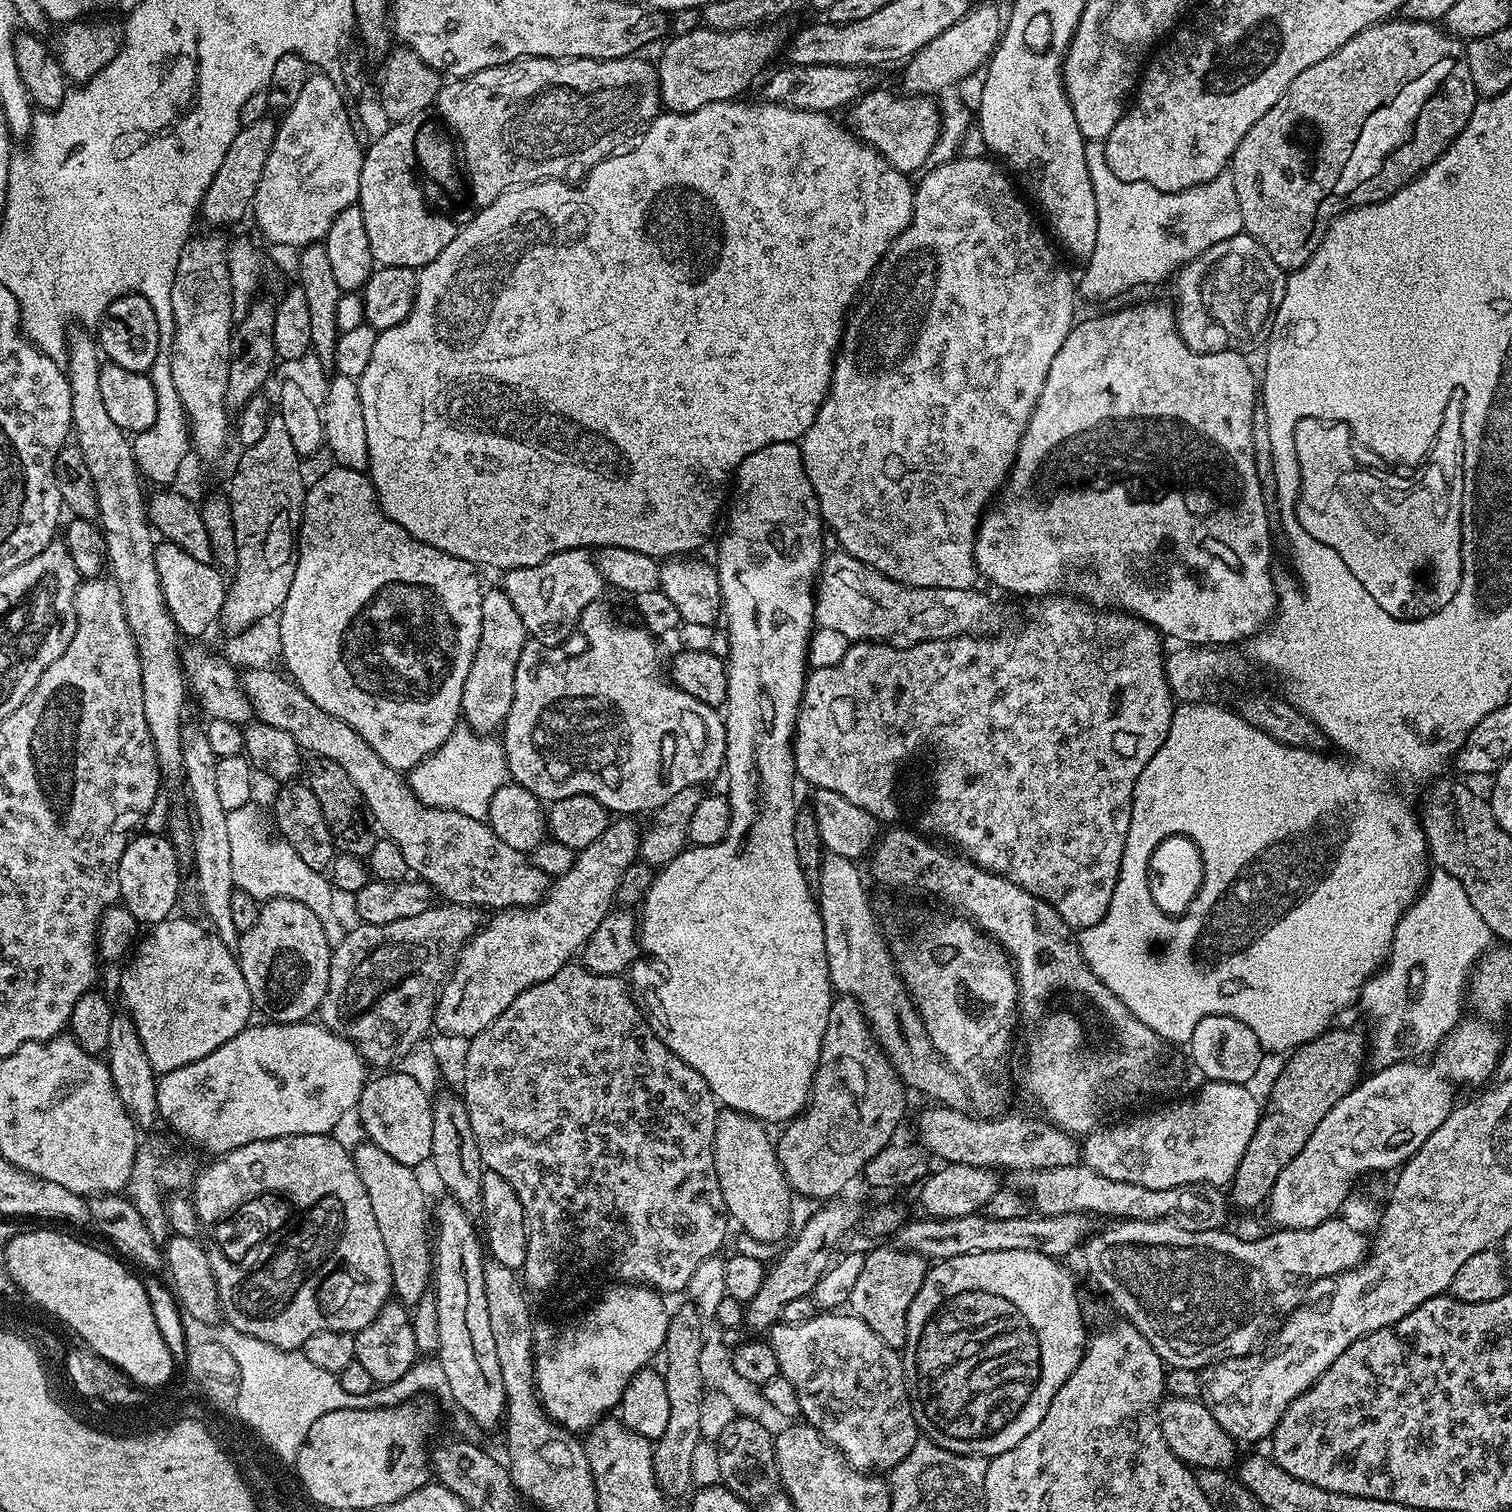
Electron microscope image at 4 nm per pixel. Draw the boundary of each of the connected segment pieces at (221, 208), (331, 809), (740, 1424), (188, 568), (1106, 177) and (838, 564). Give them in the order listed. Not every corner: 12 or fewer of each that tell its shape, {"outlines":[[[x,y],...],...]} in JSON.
{"outlines":[[[272,118],[241,127],[198,212],[208,224],[249,215]],[[338,762],[306,764],[306,783],[340,852],[376,845],[366,798]],[[750,1417],[715,1437],[719,1479],[763,1502],[778,1484],[776,1441]],[[156,544],[162,598],[181,637],[224,609],[219,567]],[[1084,145],[1088,300],[1152,284],[1238,232],[1231,171],[1163,192]],[[843,550],[814,581],[815,623],[850,642],[988,634],[972,588],[911,588]]]}

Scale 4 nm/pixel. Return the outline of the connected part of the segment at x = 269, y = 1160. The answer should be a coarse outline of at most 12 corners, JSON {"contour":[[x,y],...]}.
{"contour":[[351,1151],[217,1155],[190,1192],[234,1330],[287,1352],[394,1296]]}

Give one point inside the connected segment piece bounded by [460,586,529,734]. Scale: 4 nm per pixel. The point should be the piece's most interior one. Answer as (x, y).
(489, 688)

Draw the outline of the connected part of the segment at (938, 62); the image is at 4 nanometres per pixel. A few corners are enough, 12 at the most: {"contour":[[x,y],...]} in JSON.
{"contour":[[969,8],[908,57],[905,93],[935,97],[987,65],[1005,21]]}

